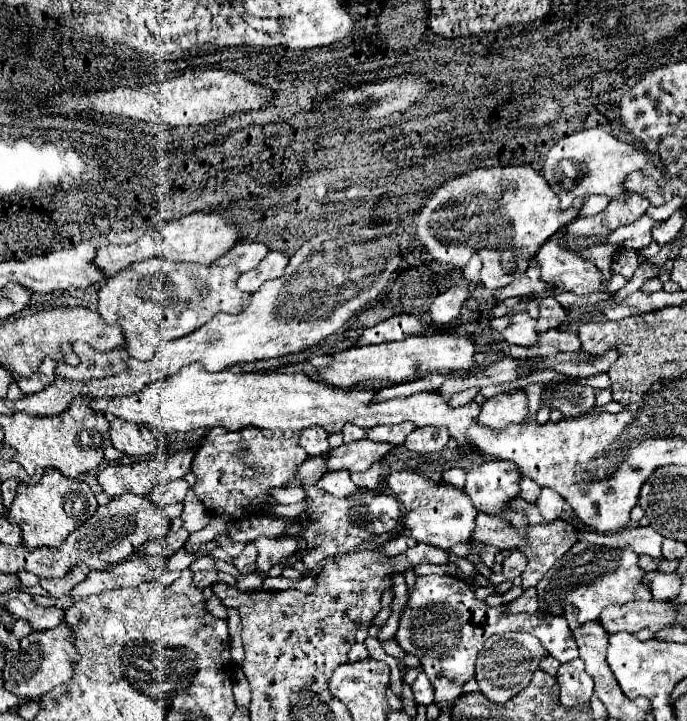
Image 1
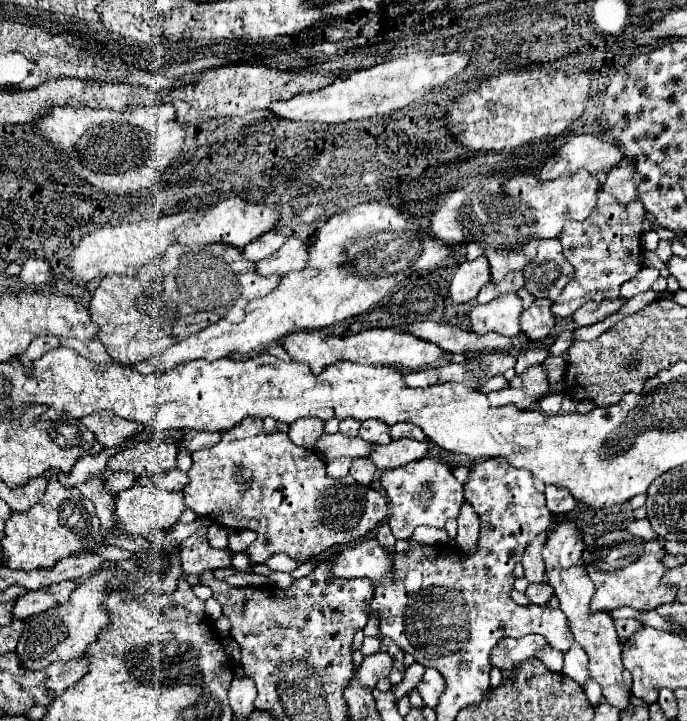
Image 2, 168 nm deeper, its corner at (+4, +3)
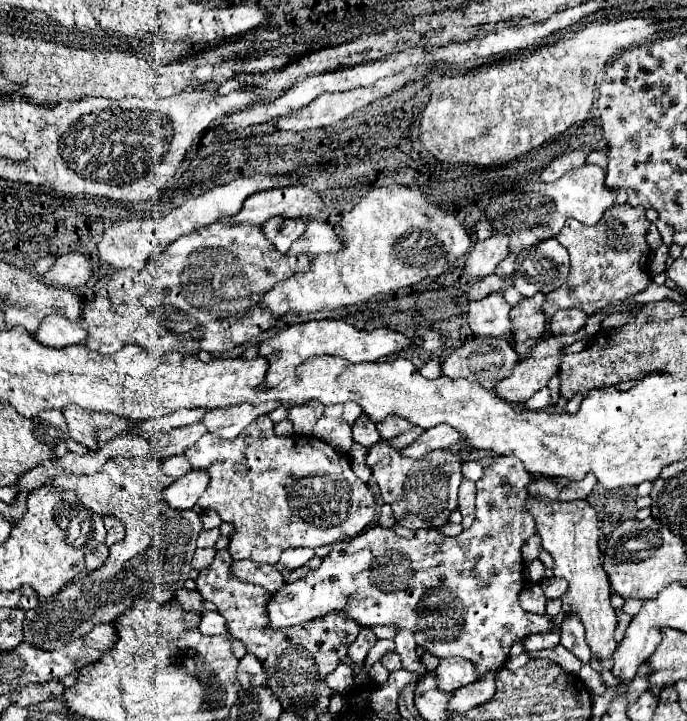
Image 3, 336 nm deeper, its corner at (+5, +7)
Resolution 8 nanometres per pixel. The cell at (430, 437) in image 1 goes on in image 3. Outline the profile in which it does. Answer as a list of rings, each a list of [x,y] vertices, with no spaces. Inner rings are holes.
[[[387,417],[385,421],[377,423],[377,429],[381,433],[381,439],[393,439],[397,435],[401,435],[403,431],[407,431],[411,427],[409,421],[403,421],[401,417]]]

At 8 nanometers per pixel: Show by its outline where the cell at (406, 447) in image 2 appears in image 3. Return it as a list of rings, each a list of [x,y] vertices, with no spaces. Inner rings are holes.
[[[437,425],[437,427],[427,429],[413,445],[405,447],[403,455],[411,457],[411,459],[421,459],[429,451],[447,449],[459,441],[463,441],[463,437],[459,437],[457,429],[451,429],[449,425]]]

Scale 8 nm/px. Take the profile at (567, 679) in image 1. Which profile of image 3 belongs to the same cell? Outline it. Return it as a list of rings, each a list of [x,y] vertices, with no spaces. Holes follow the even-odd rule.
[[[571,613],[571,617],[561,623],[561,645],[567,647],[573,655],[577,655],[583,663],[589,663],[591,649],[585,643],[583,623],[579,621],[579,617],[575,617],[575,613]]]

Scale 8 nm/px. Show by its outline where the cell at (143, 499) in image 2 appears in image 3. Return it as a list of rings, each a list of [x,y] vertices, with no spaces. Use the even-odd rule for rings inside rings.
[[[191,469],[181,479],[177,479],[173,485],[165,491],[165,501],[173,509],[191,509],[197,499],[205,493],[209,485],[209,473],[205,469]]]

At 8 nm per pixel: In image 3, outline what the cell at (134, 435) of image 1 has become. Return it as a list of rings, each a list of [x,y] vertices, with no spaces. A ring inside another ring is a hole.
[[[67,405],[63,415],[69,437],[91,449],[103,447],[109,439],[125,435],[131,429],[129,419],[117,417],[113,413],[87,413],[85,409],[79,409],[79,405]],[[95,435],[99,435],[99,441],[95,441]]]

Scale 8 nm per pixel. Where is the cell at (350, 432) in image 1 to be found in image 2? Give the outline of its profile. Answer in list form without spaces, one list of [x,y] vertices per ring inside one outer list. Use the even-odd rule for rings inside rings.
[[[356,419],[340,421],[340,433],[346,435],[346,437],[356,437],[358,429],[360,429],[360,421],[356,421]]]

